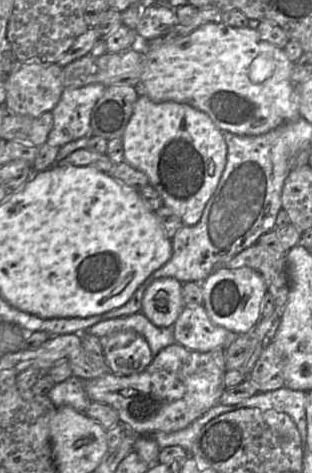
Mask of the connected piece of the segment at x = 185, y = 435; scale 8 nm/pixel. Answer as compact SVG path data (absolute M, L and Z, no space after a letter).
M218 403L209 408L204 414L195 419L184 429L171 433L154 432L148 435L155 439L161 449L169 446L181 446L186 451L190 451L202 427L215 417L220 416L228 411L229 405L221 405Z

